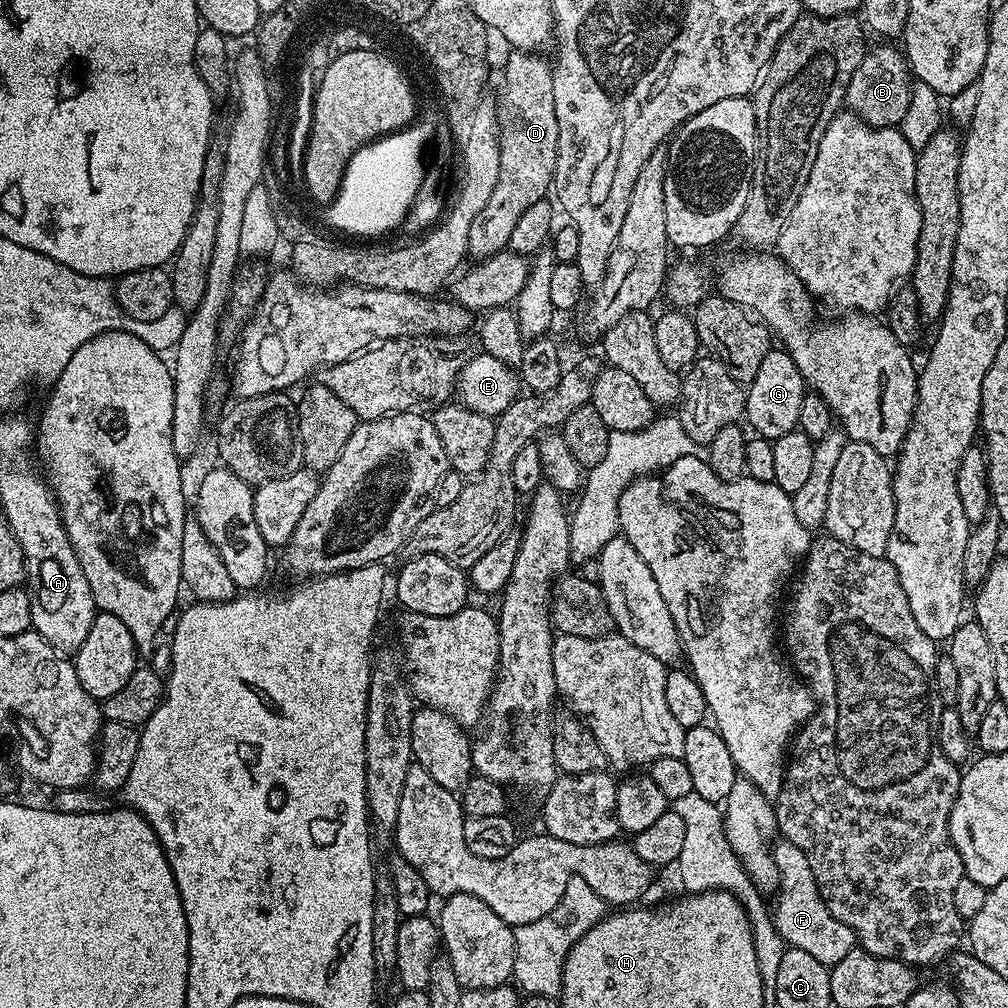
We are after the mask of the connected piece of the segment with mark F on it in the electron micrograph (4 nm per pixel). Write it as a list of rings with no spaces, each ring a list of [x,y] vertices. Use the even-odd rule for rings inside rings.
[[[781,839],[772,848],[772,857],[780,871],[780,882],[774,896],[776,906],[774,902],[771,916],[785,945],[806,950],[806,954],[811,954],[813,958],[818,958],[818,962],[829,966],[842,962],[842,958],[846,958],[850,950],[858,947],[856,932],[846,926],[846,922],[838,922],[838,918],[834,918],[830,910],[826,910],[814,882],[814,874],[806,862],[806,854],[802,854],[802,850],[798,850],[798,846],[794,846],[789,840]]]

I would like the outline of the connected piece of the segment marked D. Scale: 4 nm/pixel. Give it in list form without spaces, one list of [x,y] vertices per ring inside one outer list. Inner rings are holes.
[[[509,51],[504,60],[504,81],[500,84],[500,100],[495,101],[496,111],[500,114],[500,165],[498,166],[498,183],[490,190],[490,198],[486,206],[482,206],[482,214],[474,218],[470,226],[468,256],[487,258],[505,251],[510,242],[510,234],[514,234],[514,226],[518,226],[518,218],[534,206],[534,202],[545,199],[549,195],[556,179],[556,151],[558,150],[558,118],[554,118],[554,82],[552,81],[553,65],[548,64],[536,52]]]

